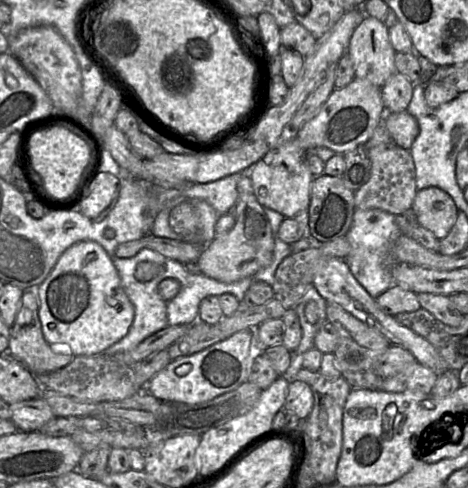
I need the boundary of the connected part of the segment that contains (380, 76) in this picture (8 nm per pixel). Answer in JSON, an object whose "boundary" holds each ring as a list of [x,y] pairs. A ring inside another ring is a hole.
{"boundary":[[[365,16],[354,30],[347,52],[354,65],[355,78],[382,87],[395,70],[395,53],[389,28],[375,17]]]}

